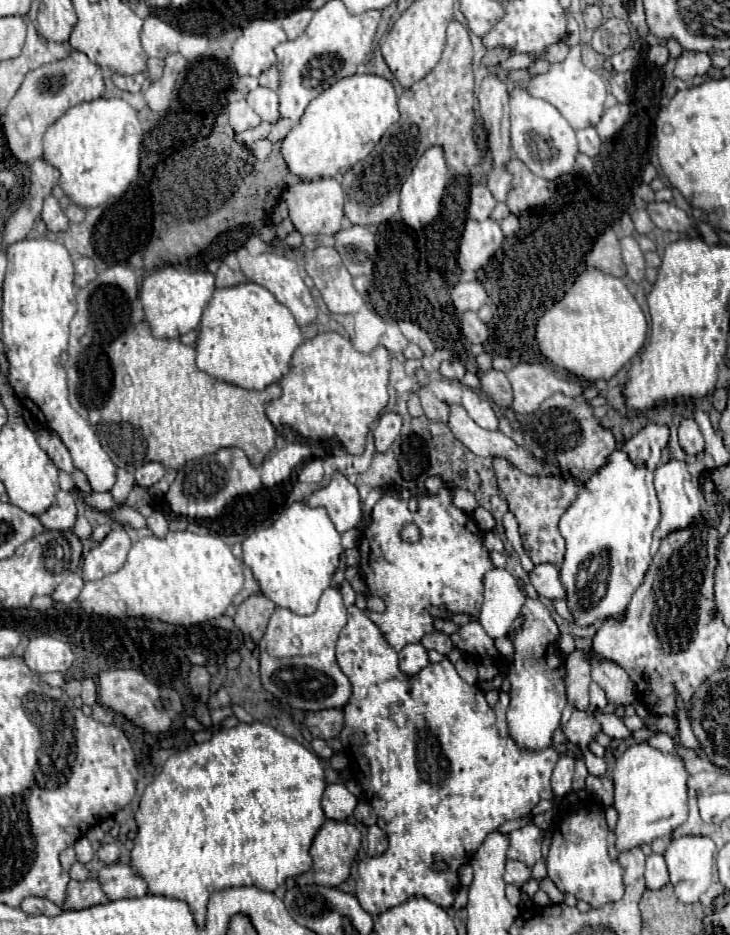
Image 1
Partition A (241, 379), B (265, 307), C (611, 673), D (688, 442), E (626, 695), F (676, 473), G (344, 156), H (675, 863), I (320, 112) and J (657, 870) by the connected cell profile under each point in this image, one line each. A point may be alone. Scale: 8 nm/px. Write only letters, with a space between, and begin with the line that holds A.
A B
C E
D
F
G I
H
J

